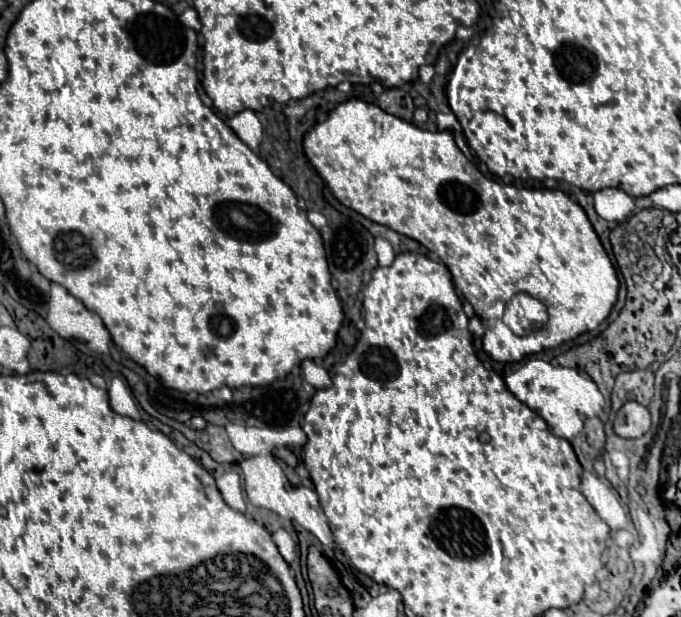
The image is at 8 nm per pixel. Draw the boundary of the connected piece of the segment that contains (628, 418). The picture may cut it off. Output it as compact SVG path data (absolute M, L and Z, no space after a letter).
M626 401L614 419L614 431L620 437L636 439L650 429L650 411L638 401Z

